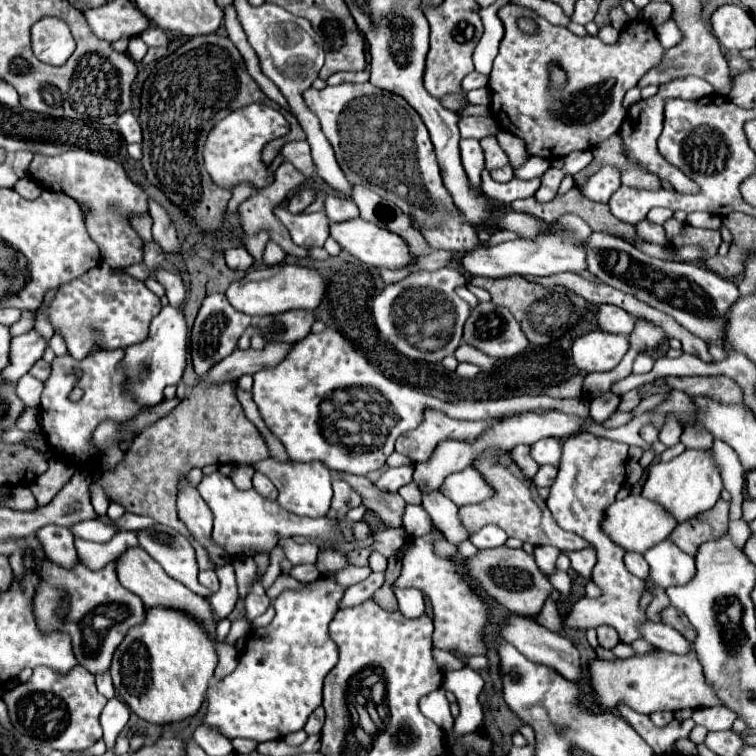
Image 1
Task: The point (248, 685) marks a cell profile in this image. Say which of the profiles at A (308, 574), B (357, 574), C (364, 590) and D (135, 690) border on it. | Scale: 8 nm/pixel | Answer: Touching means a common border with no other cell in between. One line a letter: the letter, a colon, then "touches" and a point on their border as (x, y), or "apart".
A: touches (311, 580)
B: touches (336, 581)
C: touches (341, 598)
D: touches (207, 688)

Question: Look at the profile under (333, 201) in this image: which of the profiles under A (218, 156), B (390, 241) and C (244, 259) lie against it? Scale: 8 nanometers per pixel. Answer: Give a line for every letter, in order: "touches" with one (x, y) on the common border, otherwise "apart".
A: apart
B: touches (344, 220)
C: apart

